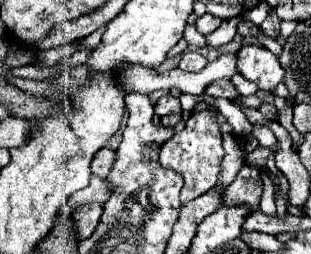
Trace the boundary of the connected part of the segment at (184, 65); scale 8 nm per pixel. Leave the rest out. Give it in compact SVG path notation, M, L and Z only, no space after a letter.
M186 51L184 55L182 55L182 61L180 61L180 69L184 69L184 71L200 71L200 69L204 69L204 65L206 65L208 61L206 61L206 57L202 55L202 53L198 53L198 51Z

